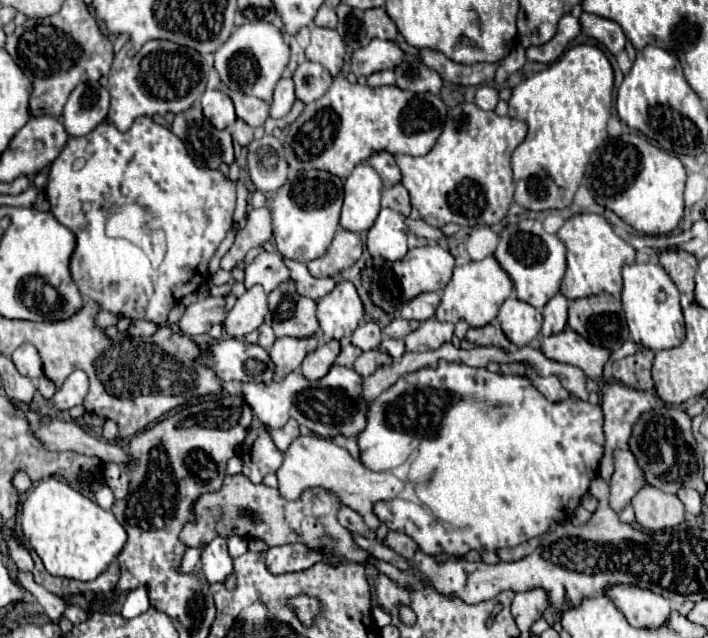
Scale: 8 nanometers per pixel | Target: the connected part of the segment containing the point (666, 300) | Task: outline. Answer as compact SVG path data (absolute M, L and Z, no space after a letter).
M633 263L622 268L622 279L622 309L633 339L653 351L679 347L685 339L685 321L679 305L679 289L665 269L653 263Z

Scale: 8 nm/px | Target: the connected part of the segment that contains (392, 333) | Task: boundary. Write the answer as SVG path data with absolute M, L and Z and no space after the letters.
M395 317L395 319L383 329L383 333L389 335L389 337L393 337L393 339L403 339L403 337L407 337L415 327L417 327L415 321L407 321L407 319Z

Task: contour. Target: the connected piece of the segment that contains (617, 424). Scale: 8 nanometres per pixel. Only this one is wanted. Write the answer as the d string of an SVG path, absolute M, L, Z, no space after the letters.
M607 383L601 387L601 409L605 413L605 437L607 437L607 443L605 443L605 455L601 459L601 467L599 467L599 475L605 479L605 483L611 481L611 475L613 475L613 451L615 449L627 449L629 445L629 437L631 437L631 429L633 425L637 423L637 419L655 409L655 397L651 391L637 391L637 389L631 389L631 387L625 387L621 383Z

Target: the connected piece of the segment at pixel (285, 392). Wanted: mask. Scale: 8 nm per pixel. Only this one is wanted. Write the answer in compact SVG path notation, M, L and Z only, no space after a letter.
M333 365L329 373L319 381L307 381L301 373L289 373L285 379L271 381L269 385L241 383L241 393L245 403L251 407L253 415L263 425L283 427L289 421L289 417L293 417L297 419L299 425L305 425L313 433L331 439L339 433L345 437L353 437L361 433L365 427L367 403L361 399L361 391L357 391L357 383L361 383L361 377L353 369Z

